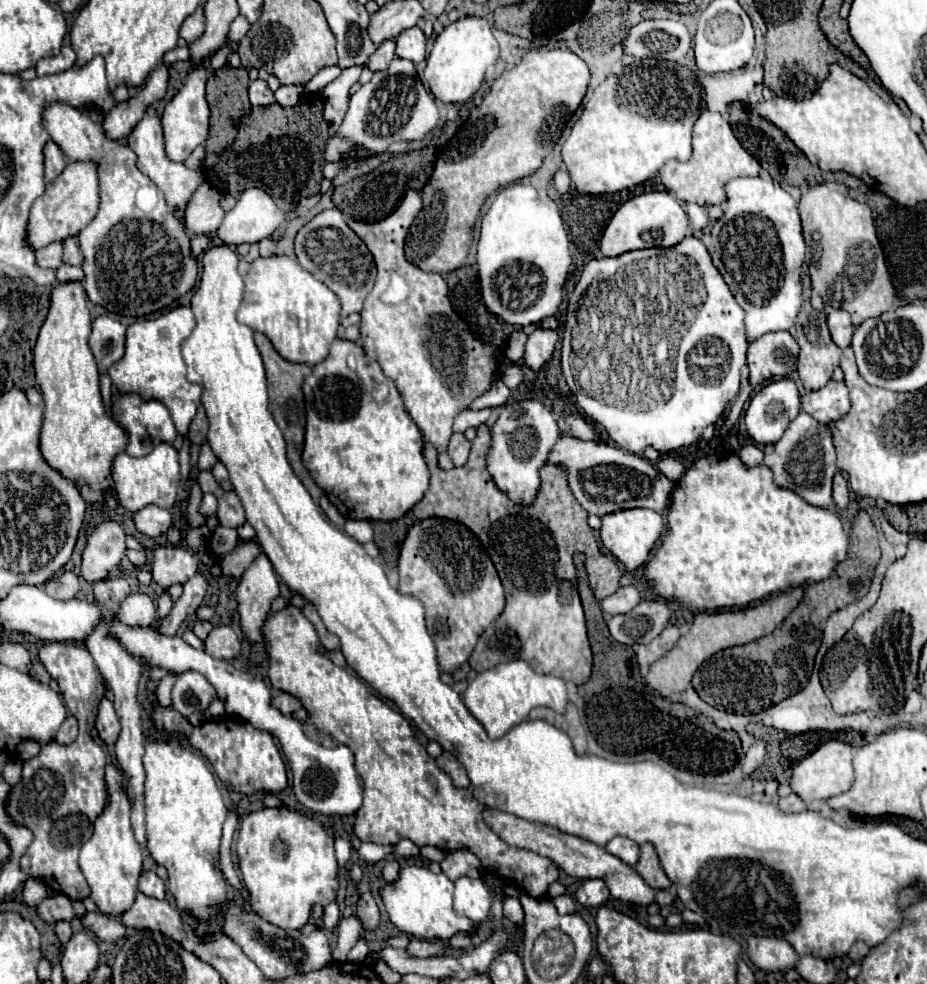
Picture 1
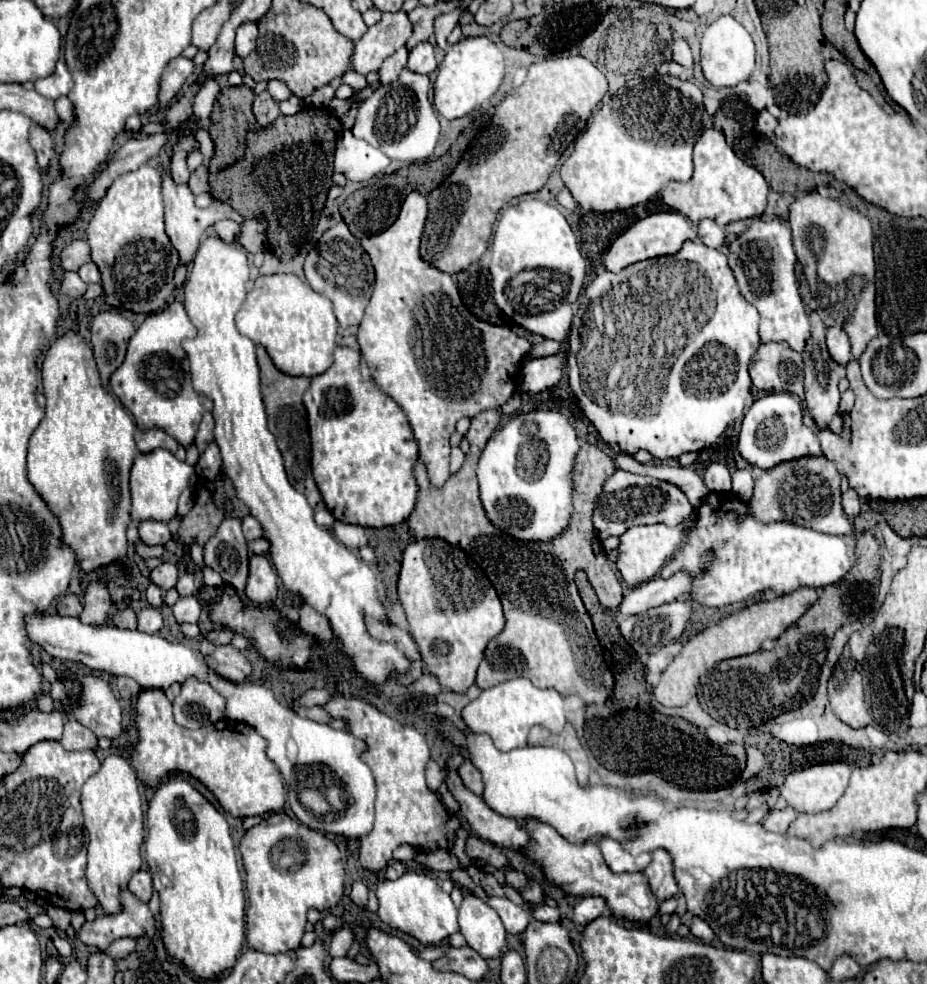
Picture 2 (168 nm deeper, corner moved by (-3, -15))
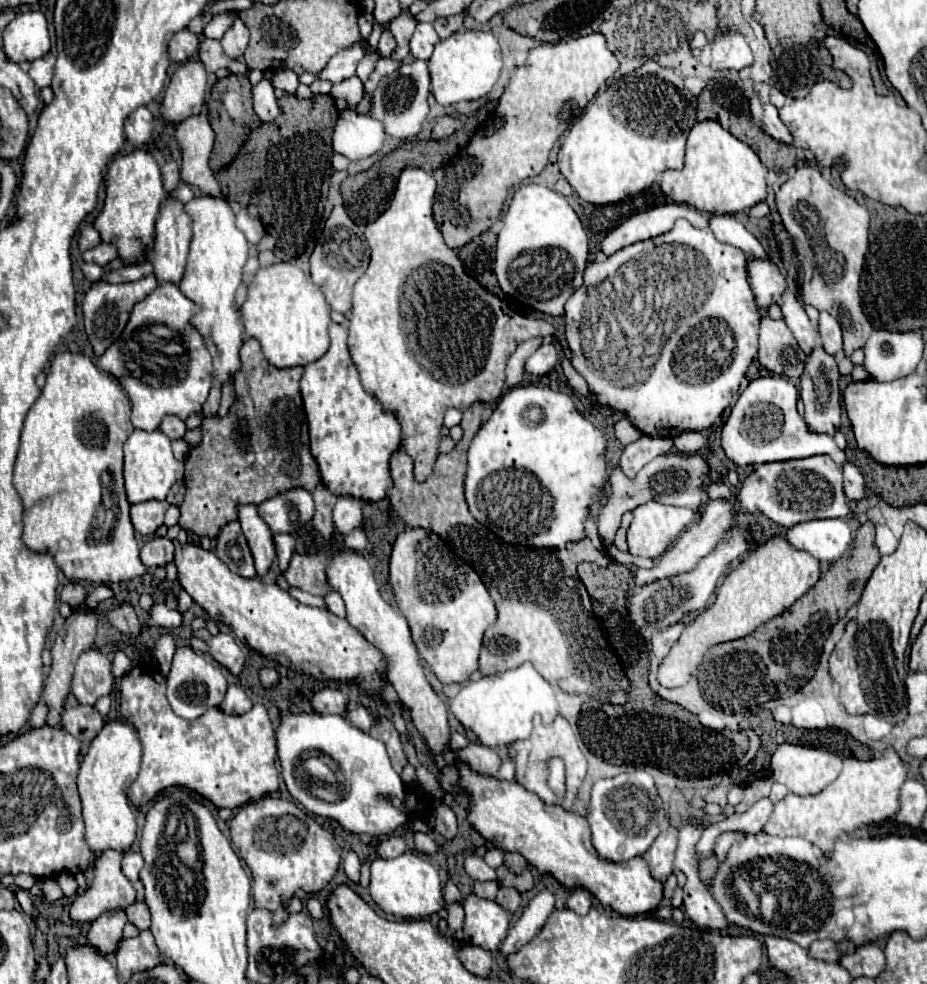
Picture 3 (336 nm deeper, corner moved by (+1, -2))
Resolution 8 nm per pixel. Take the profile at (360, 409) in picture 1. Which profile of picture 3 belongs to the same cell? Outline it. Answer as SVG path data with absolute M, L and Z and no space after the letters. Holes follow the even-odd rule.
M330 324L330 340L330 350L320 360L306 364L300 380L310 430L310 450L318 462L324 486L334 496L380 502L388 498L394 486L390 458L400 448L402 426L392 410L386 410L374 394L362 388L360 374L348 352L348 328Z

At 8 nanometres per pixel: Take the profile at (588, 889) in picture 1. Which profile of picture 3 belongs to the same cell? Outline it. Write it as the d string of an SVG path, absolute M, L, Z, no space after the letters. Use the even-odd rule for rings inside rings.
M576 888L576 890L572 890L566 906L570 910L574 910L576 914L580 914L580 916L588 914L588 910L592 906L592 894L588 890L584 890L584 888Z

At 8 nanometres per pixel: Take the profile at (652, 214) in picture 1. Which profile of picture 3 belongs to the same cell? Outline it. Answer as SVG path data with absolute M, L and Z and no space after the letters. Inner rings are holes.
M662 204L662 206L656 206L652 210L646 210L646 212L640 212L640 214L634 214L632 218L628 218L624 224L620 224L616 230L612 230L602 240L600 248L604 250L606 256L612 256L614 252L622 250L624 246L630 246L630 244L642 242L642 240L650 240L654 236L670 232L678 218L686 218L692 226L704 228L704 226L708 226L710 214L706 214L706 212L698 214L694 208L684 206L684 204Z

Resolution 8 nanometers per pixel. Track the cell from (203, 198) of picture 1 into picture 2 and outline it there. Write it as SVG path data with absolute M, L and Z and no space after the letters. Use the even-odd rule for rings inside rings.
M220 221L214 225L214 231L220 239L224 239L226 243L236 243L238 241L238 233L240 233L240 225L234 221Z

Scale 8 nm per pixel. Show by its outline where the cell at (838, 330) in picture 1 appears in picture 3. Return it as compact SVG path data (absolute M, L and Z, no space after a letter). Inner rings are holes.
M820 312L820 336L822 336L822 346L828 354L838 354L844 350L840 324L828 312Z

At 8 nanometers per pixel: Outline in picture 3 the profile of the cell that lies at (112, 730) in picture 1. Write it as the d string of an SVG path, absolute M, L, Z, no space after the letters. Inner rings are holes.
M86 650L76 662L70 692L82 706L94 706L98 698L112 692L112 662L98 650Z

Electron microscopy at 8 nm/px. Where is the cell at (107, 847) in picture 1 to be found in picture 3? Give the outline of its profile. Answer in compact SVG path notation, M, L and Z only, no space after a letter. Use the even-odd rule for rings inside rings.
M112 720L106 722L82 758L78 772L78 794L82 800L82 816L86 824L86 844L94 856L100 856L104 850L128 852L136 840L138 824L134 806L128 798L128 788L140 770L140 756L142 746L136 730L126 726L122 720Z

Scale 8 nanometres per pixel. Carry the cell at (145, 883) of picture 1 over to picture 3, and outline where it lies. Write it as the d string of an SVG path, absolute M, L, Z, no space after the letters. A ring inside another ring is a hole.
M130 850L124 854L122 858L122 872L130 882L138 882L140 880L140 870L144 866L144 858L138 850Z

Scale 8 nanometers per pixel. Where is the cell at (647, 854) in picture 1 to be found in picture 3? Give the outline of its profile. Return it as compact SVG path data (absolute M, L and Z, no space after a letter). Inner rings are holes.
M670 826L658 834L654 844L642 856L650 866L650 874L660 882L666 882L666 878L672 874L676 842L678 842L678 830Z

